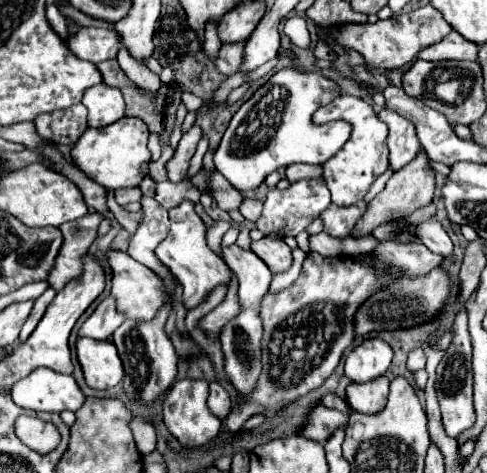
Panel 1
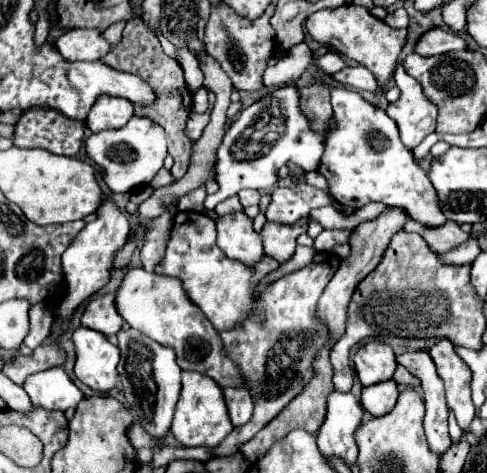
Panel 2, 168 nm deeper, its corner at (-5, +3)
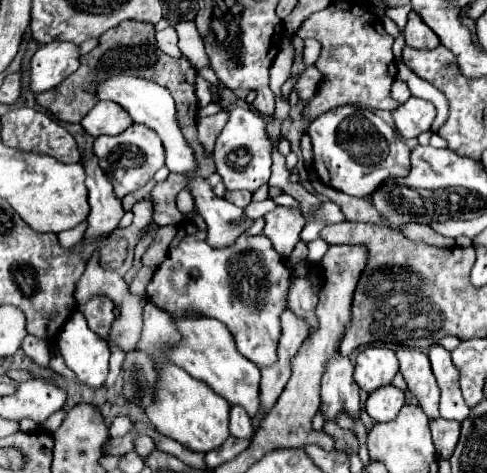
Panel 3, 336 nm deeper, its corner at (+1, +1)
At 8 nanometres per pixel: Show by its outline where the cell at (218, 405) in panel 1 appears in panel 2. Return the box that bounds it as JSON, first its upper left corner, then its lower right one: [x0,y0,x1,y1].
[225,388,253,426]

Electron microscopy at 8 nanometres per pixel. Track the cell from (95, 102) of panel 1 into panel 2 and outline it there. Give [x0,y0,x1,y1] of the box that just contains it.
[85,96,133,132]

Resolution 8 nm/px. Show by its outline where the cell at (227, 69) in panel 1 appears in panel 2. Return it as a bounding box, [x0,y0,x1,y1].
[205,2,277,90]

